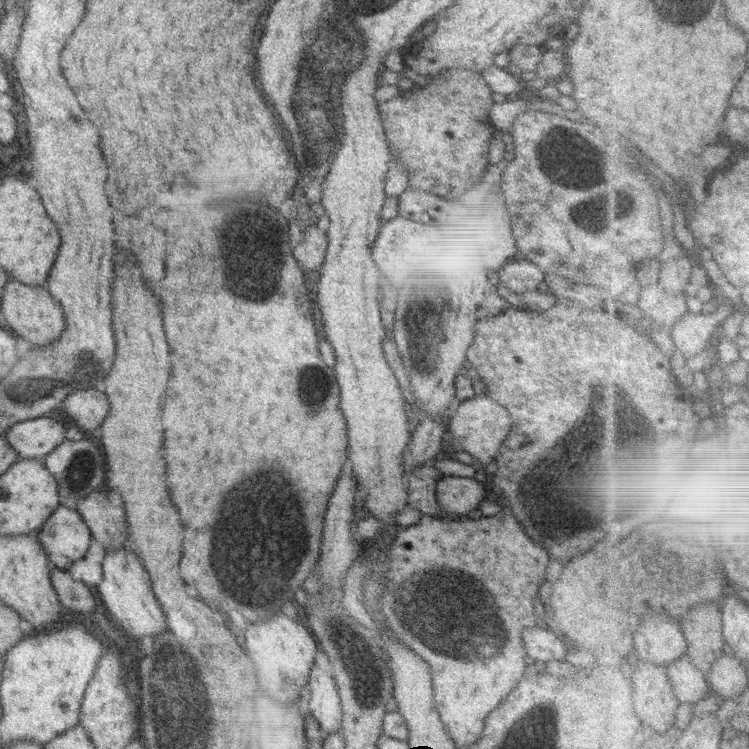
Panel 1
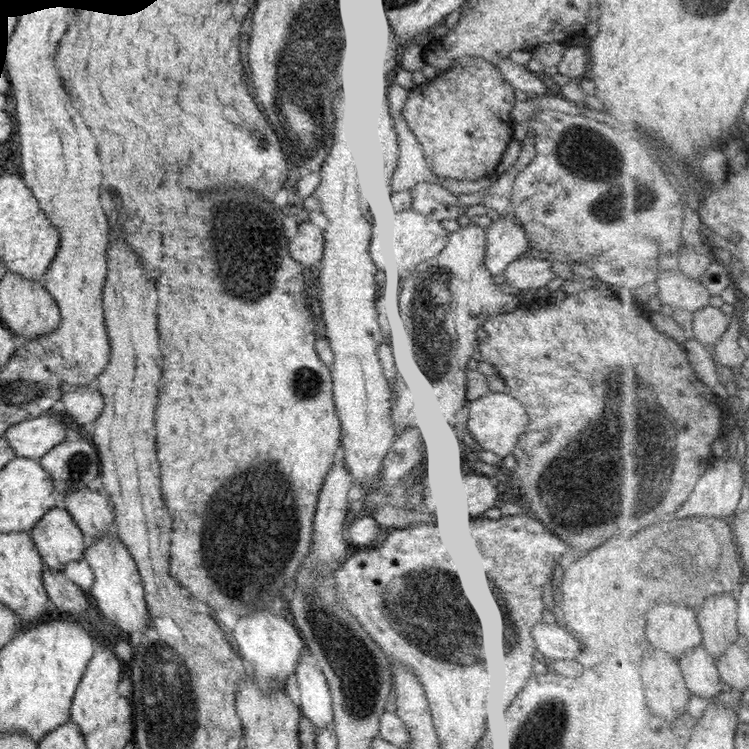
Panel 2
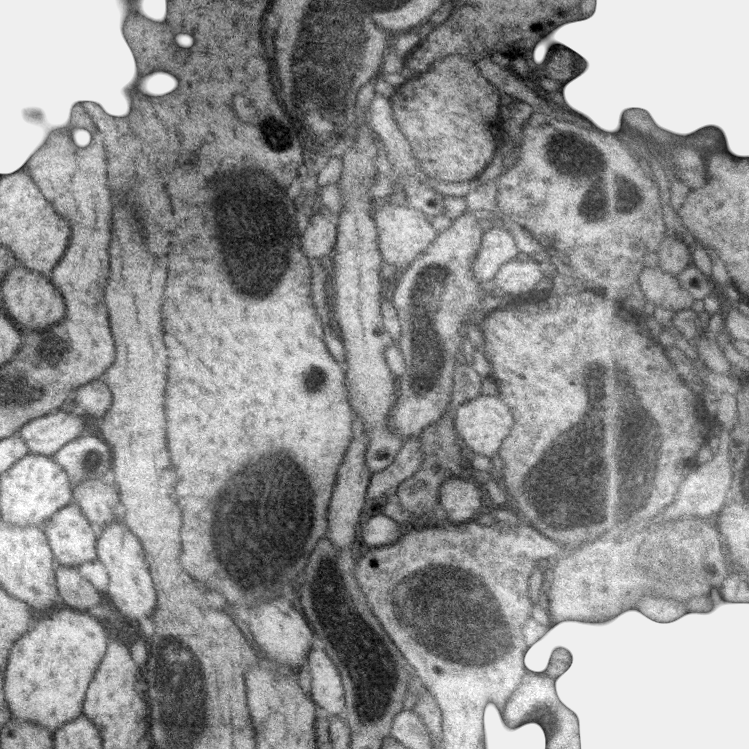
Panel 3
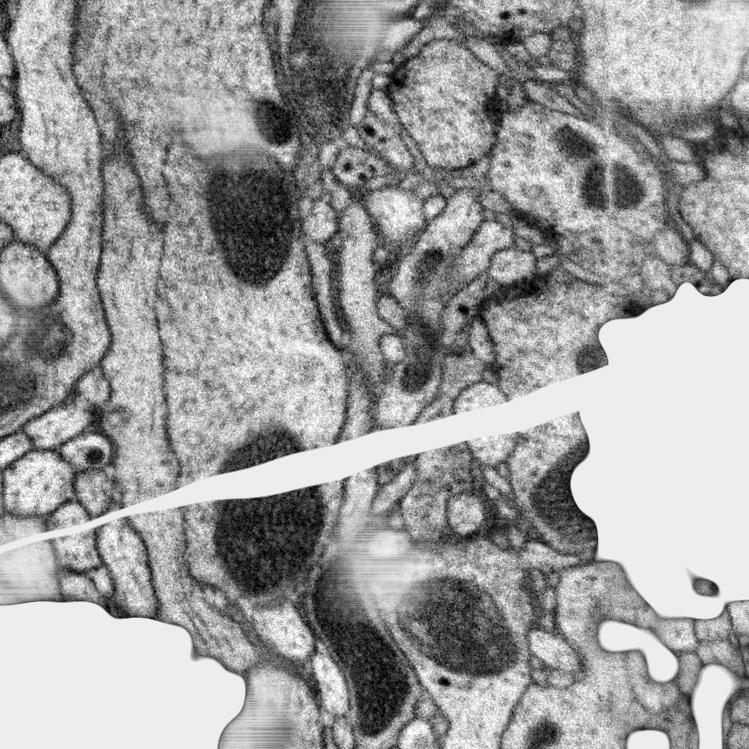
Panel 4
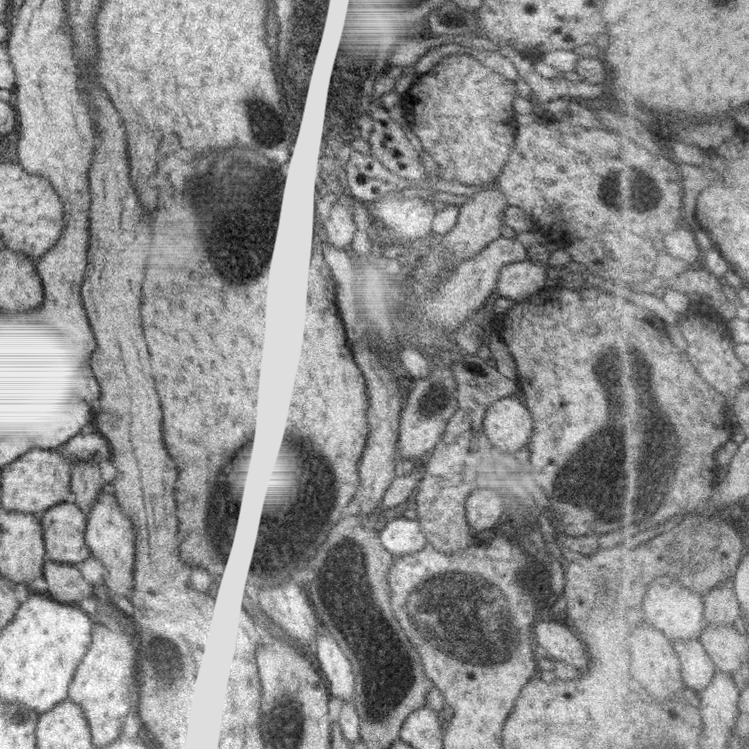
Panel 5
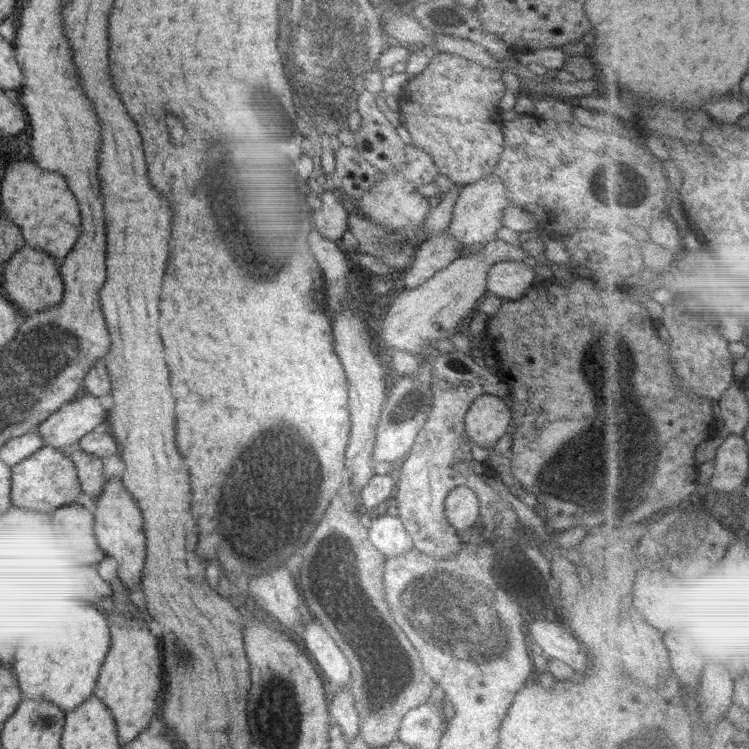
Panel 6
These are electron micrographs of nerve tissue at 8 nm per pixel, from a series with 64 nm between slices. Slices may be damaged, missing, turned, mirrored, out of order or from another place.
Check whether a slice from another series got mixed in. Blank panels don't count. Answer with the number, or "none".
none

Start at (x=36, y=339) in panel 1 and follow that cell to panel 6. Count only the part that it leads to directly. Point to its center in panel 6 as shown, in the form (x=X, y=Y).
(x=32, y=279)

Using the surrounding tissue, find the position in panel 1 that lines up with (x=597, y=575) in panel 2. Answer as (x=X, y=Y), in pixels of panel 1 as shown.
(x=584, y=577)

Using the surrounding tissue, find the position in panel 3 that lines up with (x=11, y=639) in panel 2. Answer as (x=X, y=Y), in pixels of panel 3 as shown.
(x=21, y=637)

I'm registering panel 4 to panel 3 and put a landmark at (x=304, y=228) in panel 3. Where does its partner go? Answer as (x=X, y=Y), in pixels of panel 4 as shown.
(x=301, y=220)

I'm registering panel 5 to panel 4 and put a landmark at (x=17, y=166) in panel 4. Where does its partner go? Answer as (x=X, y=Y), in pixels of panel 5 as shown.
(x=9, y=180)

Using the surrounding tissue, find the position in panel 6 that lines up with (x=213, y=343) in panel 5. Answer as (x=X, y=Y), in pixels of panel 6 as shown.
(x=231, y=346)

